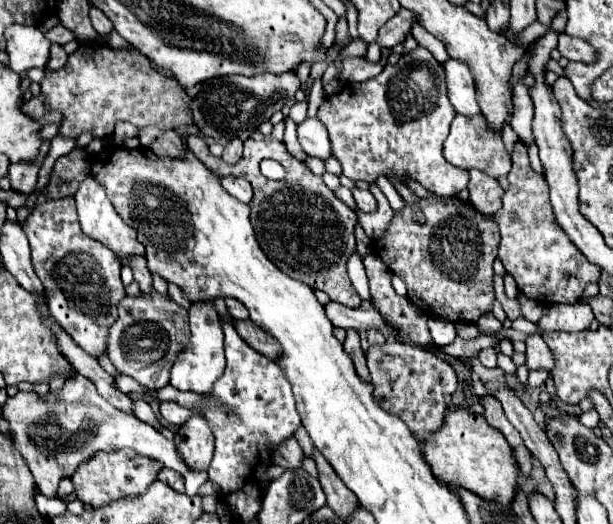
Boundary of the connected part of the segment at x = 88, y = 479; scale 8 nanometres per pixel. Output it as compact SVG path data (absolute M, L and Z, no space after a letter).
M121 448L121 450L113 450L113 452L97 452L97 456L91 456L77 468L77 472L73 472L71 480L75 486L77 500L81 500L83 504L89 504L93 508L103 508L105 504L115 502L119 498L145 492L145 488L157 480L157 474L161 472L161 468L163 468L161 462L141 456L129 448L125 448L125 450Z

